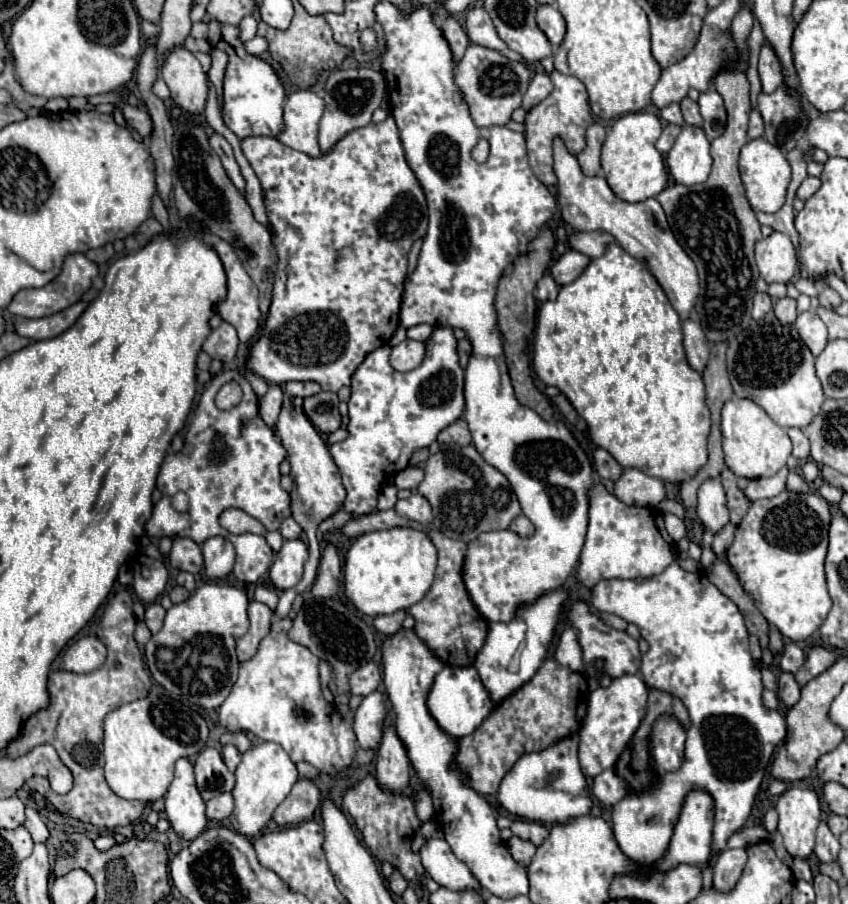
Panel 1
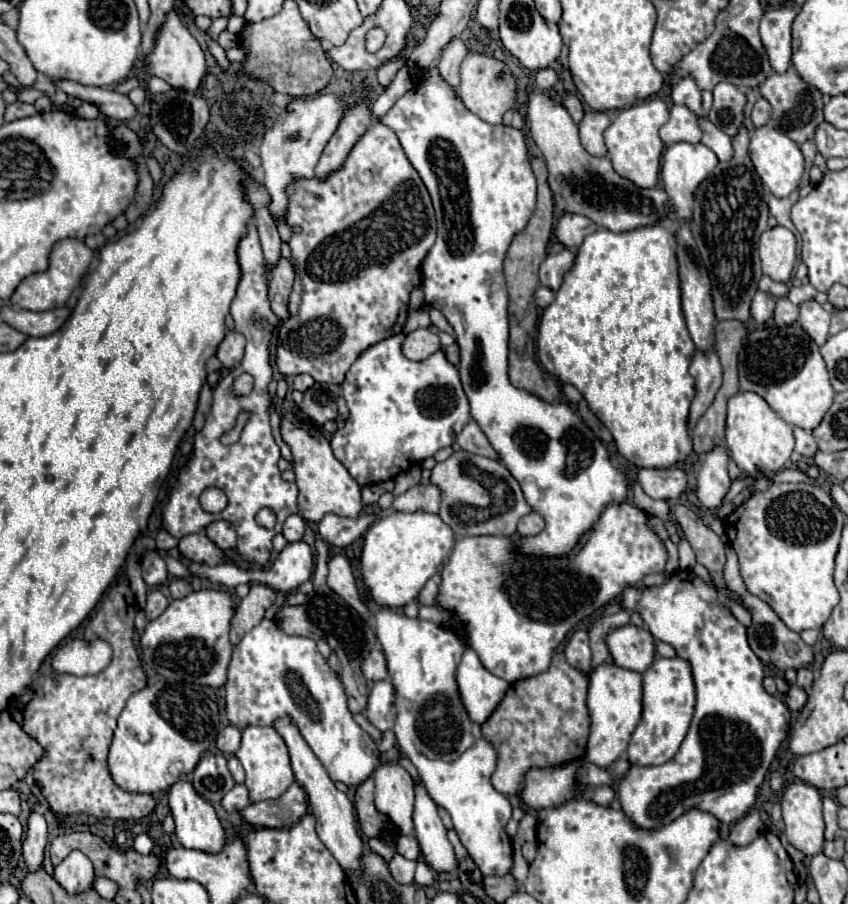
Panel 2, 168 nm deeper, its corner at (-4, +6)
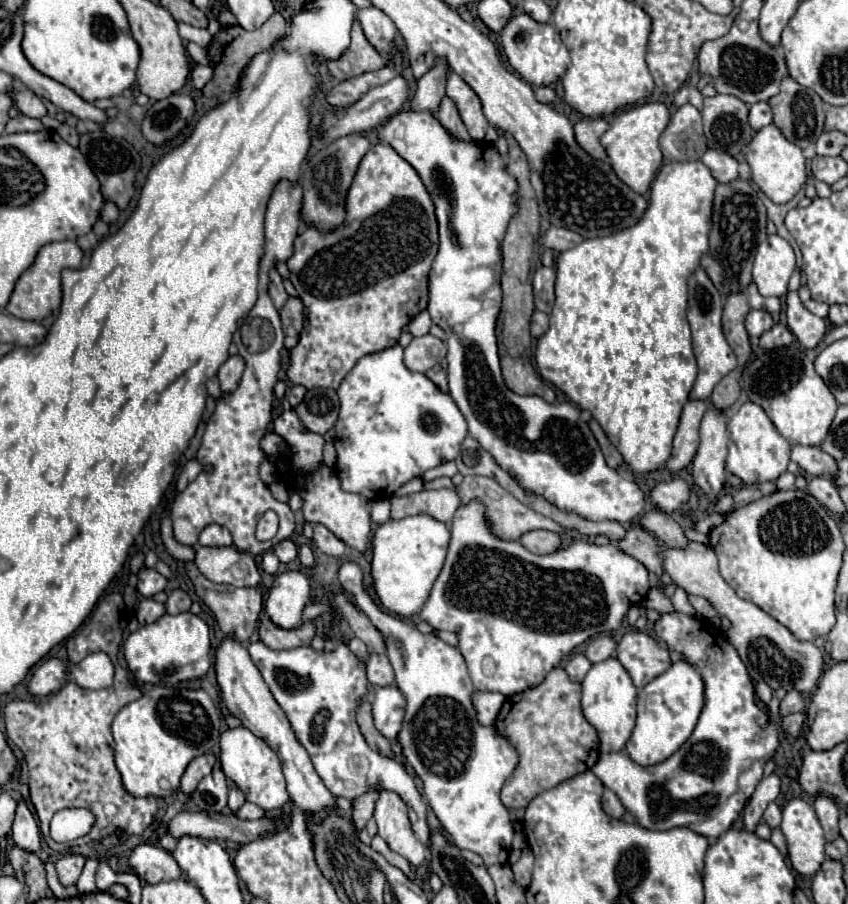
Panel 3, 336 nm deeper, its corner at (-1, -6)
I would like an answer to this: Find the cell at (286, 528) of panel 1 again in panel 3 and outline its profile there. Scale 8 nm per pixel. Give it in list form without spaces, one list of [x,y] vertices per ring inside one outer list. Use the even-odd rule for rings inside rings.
[[[283,540],[283,542],[279,542],[275,548],[273,548],[273,552],[277,554],[277,558],[281,560],[281,562],[291,562],[293,558],[297,558],[297,546],[295,546],[295,542],[293,540]]]

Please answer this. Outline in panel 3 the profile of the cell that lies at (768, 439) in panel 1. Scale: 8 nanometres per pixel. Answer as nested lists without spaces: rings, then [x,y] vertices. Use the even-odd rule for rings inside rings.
[[[745,402],[735,414],[727,420],[729,432],[729,456],[725,468],[741,478],[745,484],[771,482],[777,480],[783,472],[787,472],[789,464],[789,442],[777,432],[769,416],[753,402]]]

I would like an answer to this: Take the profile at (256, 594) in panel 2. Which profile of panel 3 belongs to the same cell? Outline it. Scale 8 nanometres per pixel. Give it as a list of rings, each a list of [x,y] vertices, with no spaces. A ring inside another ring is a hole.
[[[193,562],[187,564],[187,574],[189,574],[189,580],[195,584],[199,598],[213,610],[221,632],[227,636],[233,636],[237,642],[245,644],[249,640],[249,636],[257,630],[257,624],[259,624],[259,614],[263,610],[261,592],[255,588],[235,588],[231,584],[215,584],[215,582],[207,580]]]

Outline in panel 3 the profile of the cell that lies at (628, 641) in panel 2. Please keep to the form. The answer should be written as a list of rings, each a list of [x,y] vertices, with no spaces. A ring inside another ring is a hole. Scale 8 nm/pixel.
[[[629,630],[619,640],[617,660],[629,672],[637,688],[643,688],[647,682],[671,666],[669,650],[661,646],[653,636],[637,630]]]

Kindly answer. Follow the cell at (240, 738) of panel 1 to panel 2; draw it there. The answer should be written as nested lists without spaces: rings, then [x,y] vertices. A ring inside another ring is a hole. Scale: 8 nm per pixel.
[[[226,726],[216,738],[216,748],[222,754],[234,754],[238,746],[240,746],[240,730],[236,726]]]

